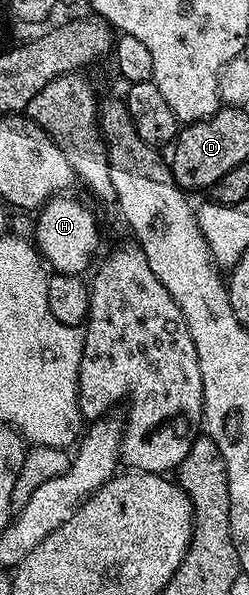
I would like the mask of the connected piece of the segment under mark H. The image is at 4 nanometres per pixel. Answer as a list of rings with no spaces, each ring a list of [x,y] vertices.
[[[56,196],[49,199],[38,211],[39,223],[35,226],[34,245],[43,256],[44,263],[56,274],[78,274],[86,275],[86,270],[92,269],[91,257],[95,254],[95,249],[99,246],[99,222],[95,219],[95,214],[83,202],[78,202],[71,196]]]

